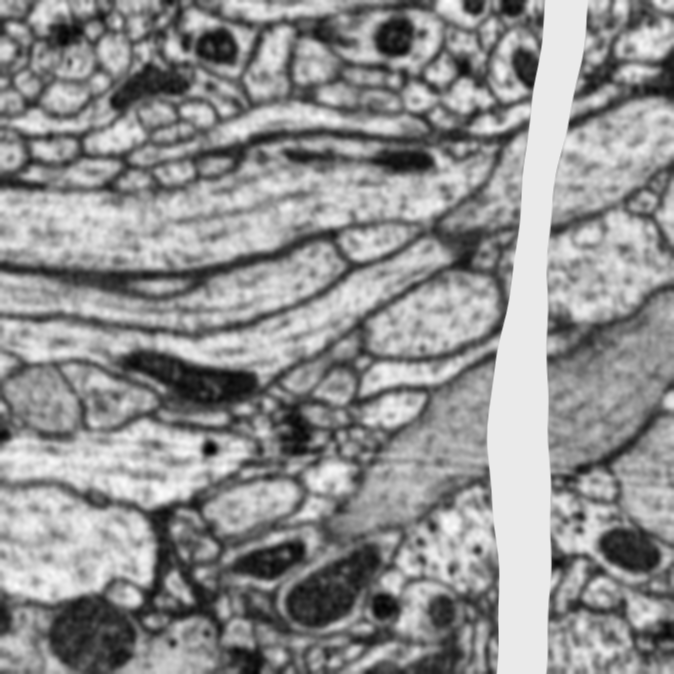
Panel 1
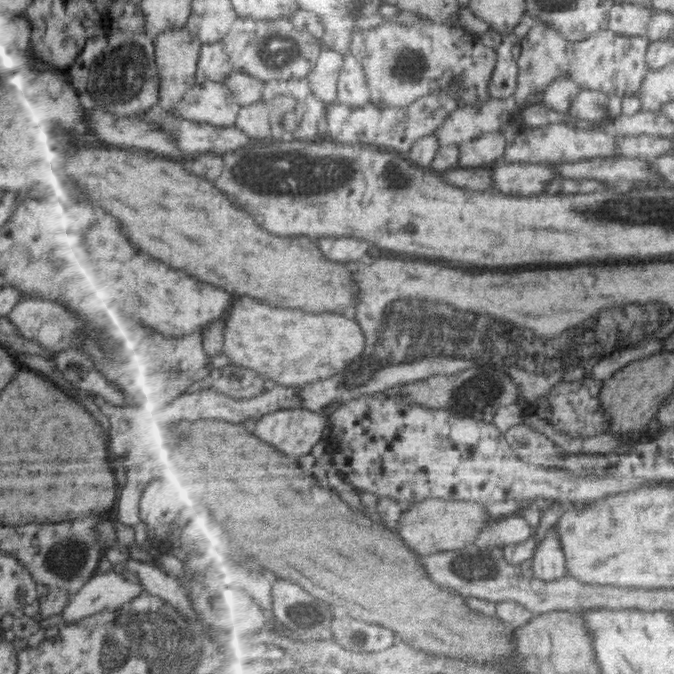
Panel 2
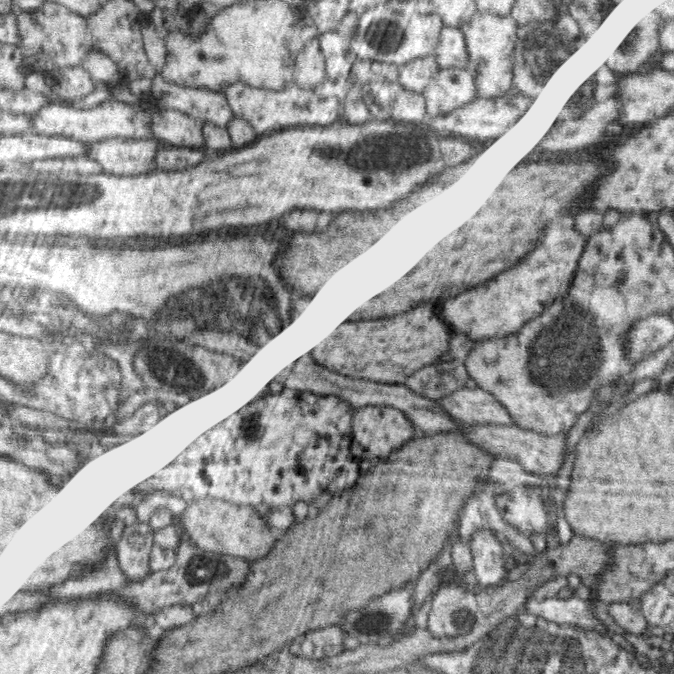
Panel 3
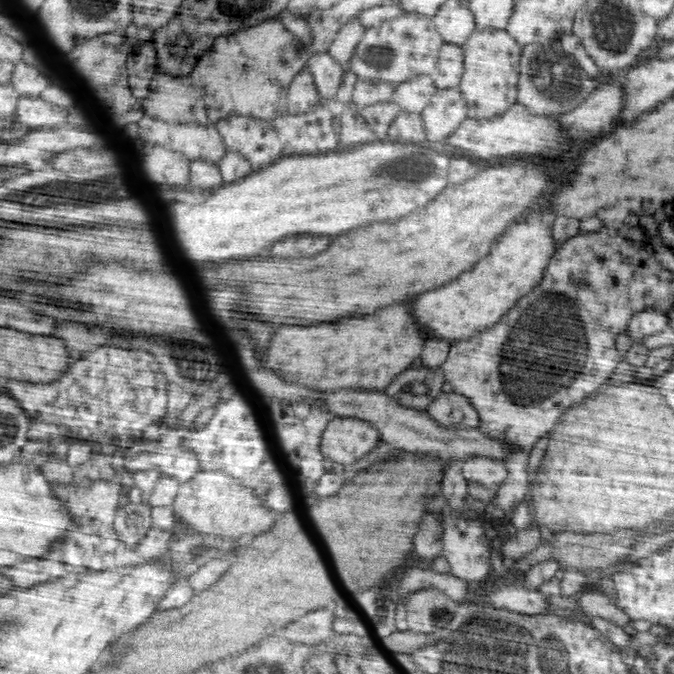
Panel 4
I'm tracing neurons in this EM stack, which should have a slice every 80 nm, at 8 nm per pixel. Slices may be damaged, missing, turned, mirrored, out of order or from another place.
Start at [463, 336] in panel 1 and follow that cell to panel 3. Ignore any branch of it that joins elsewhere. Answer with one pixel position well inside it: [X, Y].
[387, 350]

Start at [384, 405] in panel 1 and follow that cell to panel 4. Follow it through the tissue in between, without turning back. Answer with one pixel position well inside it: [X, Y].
[344, 442]

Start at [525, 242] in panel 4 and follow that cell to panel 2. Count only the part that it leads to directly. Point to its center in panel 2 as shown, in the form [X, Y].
[163, 299]

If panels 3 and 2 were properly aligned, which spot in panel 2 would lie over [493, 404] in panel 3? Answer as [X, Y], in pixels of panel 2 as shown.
[186, 405]

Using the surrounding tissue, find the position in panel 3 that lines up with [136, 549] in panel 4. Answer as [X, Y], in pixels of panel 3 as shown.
[138, 567]

